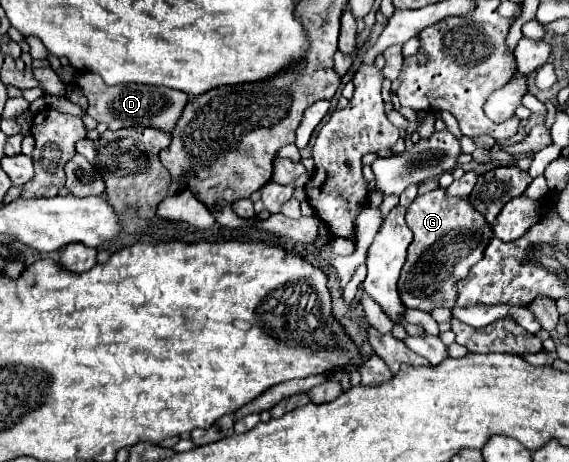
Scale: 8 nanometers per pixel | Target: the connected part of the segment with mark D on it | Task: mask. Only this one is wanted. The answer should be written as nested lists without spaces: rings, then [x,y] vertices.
[[[80,72],[76,76],[76,84],[84,92],[84,96],[88,98],[86,112],[96,122],[108,124],[110,130],[144,126],[144,128],[156,128],[162,132],[172,132],[176,126],[176,114],[180,114],[188,102],[188,94],[184,94],[180,90],[164,88],[164,86],[146,86],[146,84],[108,86],[94,72]]]

